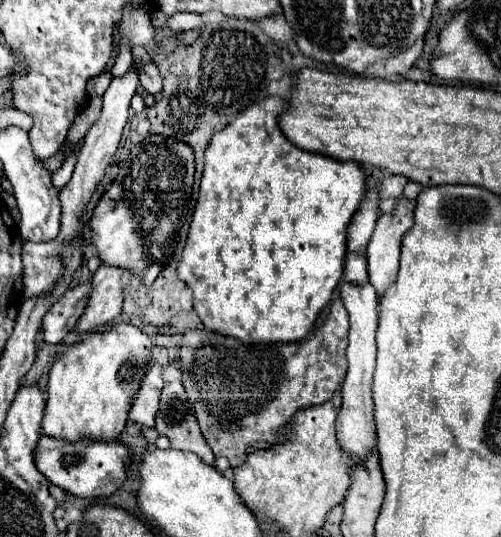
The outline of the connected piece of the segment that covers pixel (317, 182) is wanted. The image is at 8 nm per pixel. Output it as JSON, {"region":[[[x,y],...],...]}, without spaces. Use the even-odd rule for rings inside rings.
{"region":[[[267,97],[259,103],[253,103],[249,109],[245,109],[233,123],[229,123],[225,129],[217,131],[205,151],[205,171],[201,177],[201,189],[199,199],[195,205],[193,221],[189,227],[187,243],[183,249],[183,255],[177,265],[177,277],[193,291],[193,309],[199,315],[205,329],[213,333],[221,333],[223,337],[237,337],[237,341],[245,345],[257,345],[257,343],[285,343],[285,341],[301,341],[307,337],[307,333],[313,329],[313,323],[319,315],[319,311],[329,303],[333,289],[337,287],[339,279],[343,277],[343,261],[345,261],[345,241],[347,241],[347,225],[351,223],[363,195],[365,195],[365,173],[359,169],[357,163],[341,163],[337,159],[319,155],[319,153],[307,153],[295,147],[279,129],[277,117],[285,111],[285,99],[279,97]]]}

